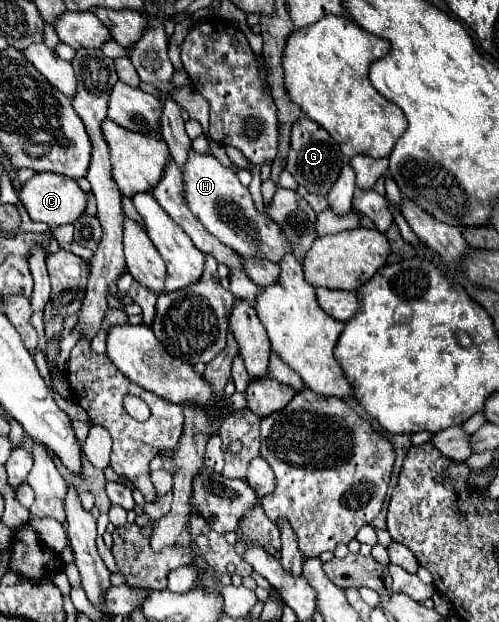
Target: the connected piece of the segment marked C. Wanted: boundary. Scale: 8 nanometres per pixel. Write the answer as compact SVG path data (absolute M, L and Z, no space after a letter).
M35 173L21 189L19 189L19 201L25 205L29 211L29 217L33 221L47 223L49 227L59 227L63 223L73 223L79 215L85 213L87 197L79 189L79 185L65 177L65 175L55 175L55 173Z

